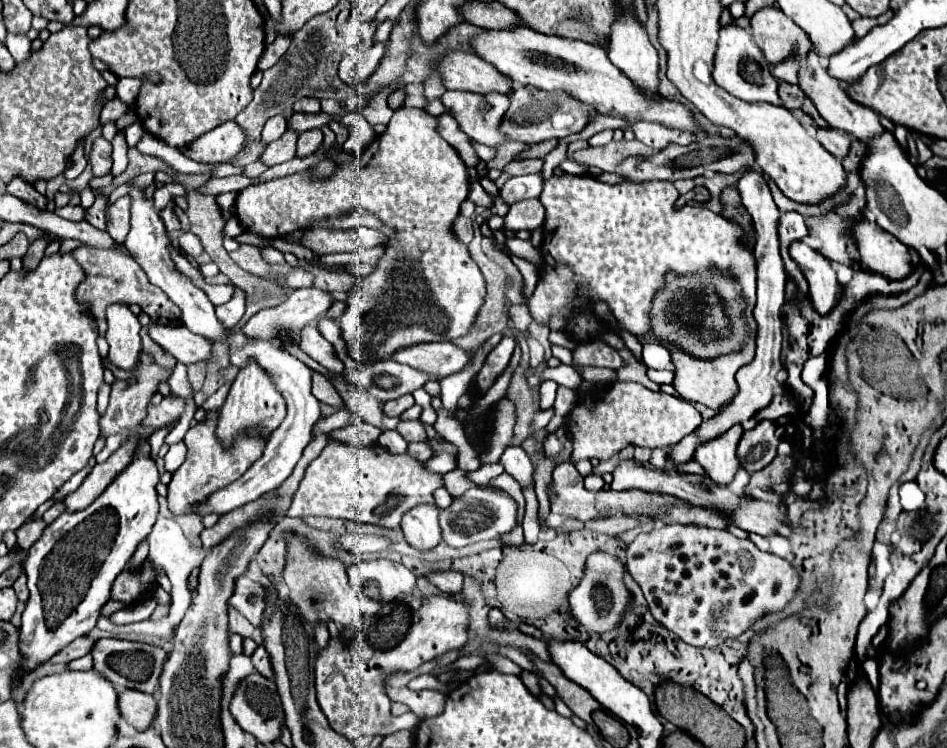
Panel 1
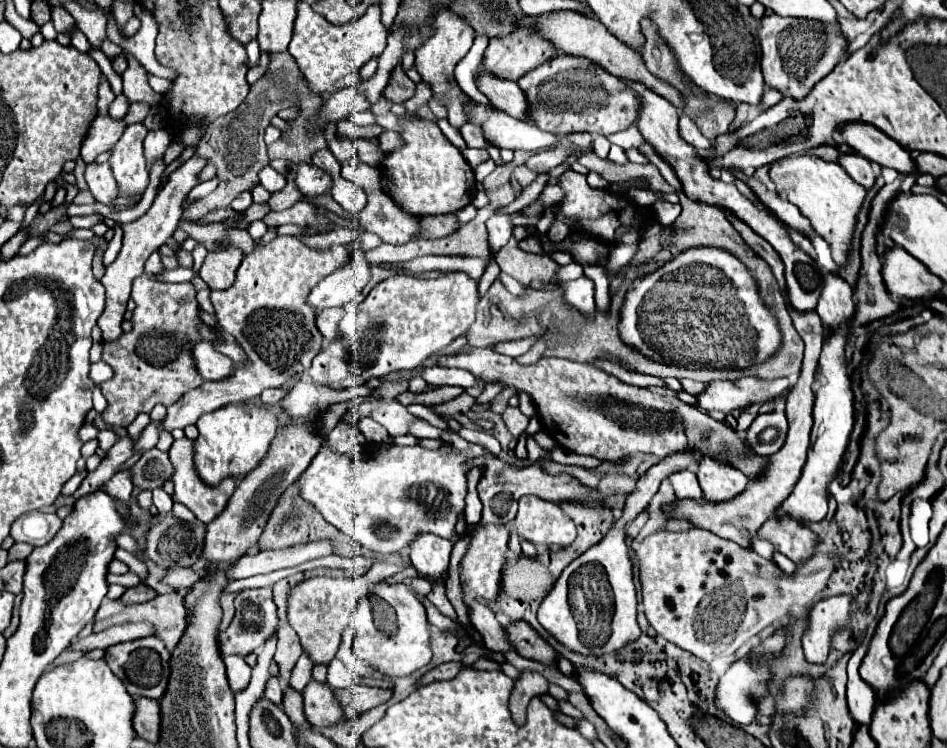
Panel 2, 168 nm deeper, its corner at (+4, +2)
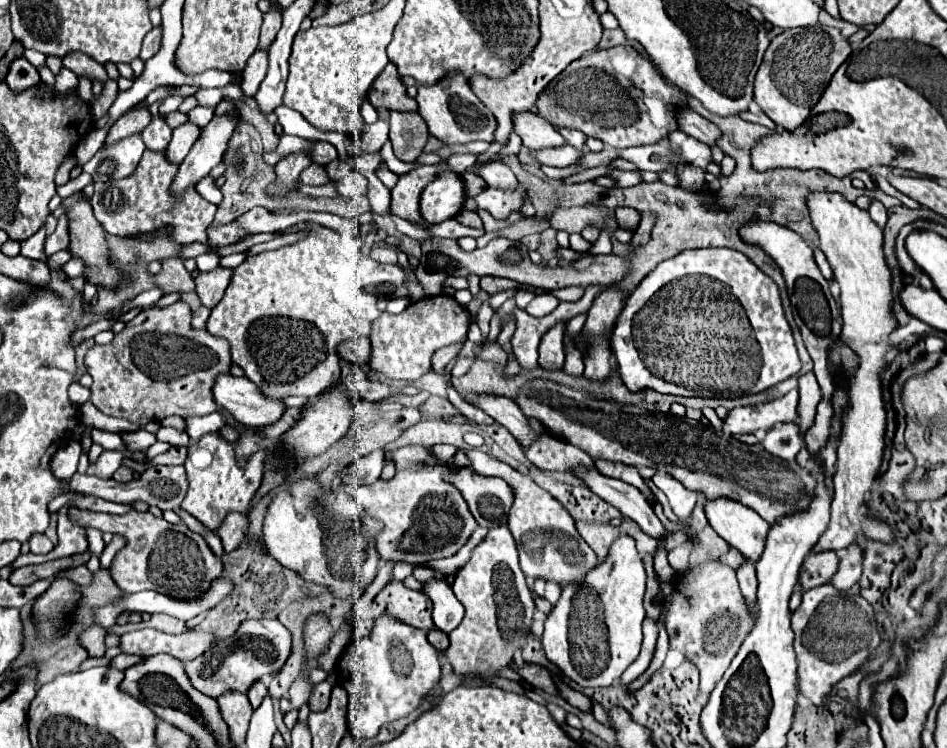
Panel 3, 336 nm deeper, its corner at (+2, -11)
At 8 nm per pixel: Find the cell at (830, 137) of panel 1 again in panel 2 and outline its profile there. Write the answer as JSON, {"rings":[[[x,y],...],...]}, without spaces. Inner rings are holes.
{"rings":[[[841,154],[839,164],[845,168],[845,172],[859,182],[863,188],[871,190],[875,184],[875,174],[871,170],[871,164],[867,158],[863,158],[861,154]]]}

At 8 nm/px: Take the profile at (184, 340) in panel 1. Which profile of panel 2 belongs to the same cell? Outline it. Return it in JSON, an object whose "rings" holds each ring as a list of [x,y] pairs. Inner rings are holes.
{"rings":[[[201,342],[193,350],[193,358],[197,364],[197,370],[205,380],[223,380],[233,374],[235,366],[231,366],[231,358],[225,354],[219,354],[209,342]]]}

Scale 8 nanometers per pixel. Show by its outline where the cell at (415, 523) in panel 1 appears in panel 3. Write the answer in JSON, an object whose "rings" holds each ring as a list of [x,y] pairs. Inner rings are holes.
{"rings":[[[443,575],[431,577],[423,585],[423,593],[433,601],[435,627],[445,633],[451,633],[463,619],[463,605],[453,595],[453,589],[447,579]]]}

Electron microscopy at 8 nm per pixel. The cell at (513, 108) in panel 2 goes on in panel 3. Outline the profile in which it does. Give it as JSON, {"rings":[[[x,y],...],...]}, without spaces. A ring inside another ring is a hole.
{"rings":[[[519,111],[513,115],[513,131],[529,149],[559,147],[565,143],[561,133],[551,123],[531,111]]]}

